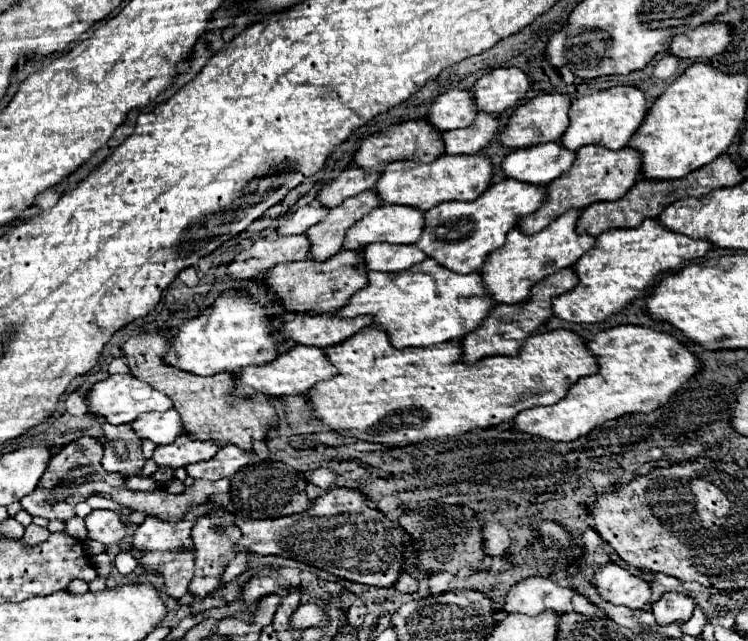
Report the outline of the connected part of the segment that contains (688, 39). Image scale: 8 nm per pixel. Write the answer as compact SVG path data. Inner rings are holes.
M725 22L701 24L685 34L671 40L671 50L675 56L687 58L713 58L723 54L731 42L731 26Z

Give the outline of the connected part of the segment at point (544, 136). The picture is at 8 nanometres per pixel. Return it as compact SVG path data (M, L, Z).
M541 92L539 96L531 98L523 106L515 108L515 112L509 118L509 124L505 132L501 134L501 144L509 148L527 148L533 144L541 142L557 142L561 140L563 132L569 126L569 106L571 106L571 96L563 92Z

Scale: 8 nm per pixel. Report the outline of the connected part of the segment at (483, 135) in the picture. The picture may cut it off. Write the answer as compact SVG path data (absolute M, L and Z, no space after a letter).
M479 112L469 128L449 130L443 134L447 154L477 154L497 134L499 118L493 114Z

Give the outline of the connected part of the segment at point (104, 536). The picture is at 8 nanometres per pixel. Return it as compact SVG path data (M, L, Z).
M93 510L85 518L85 524L87 524L89 538L105 546L113 546L127 536L125 524L119 520L117 512L113 510Z

